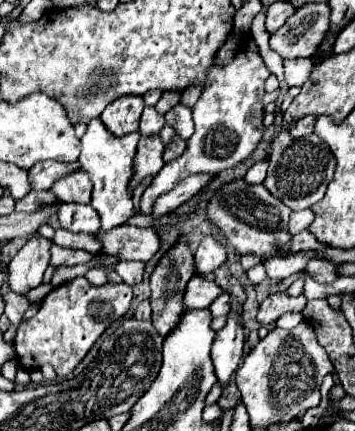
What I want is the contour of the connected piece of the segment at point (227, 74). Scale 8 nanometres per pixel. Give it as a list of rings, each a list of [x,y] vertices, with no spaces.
[[[251,41],[247,43],[235,59],[225,67],[211,67],[207,71],[207,87],[203,89],[199,101],[193,107],[193,121],[195,133],[187,141],[187,151],[181,159],[165,163],[165,167],[155,175],[151,185],[143,191],[141,197],[141,213],[151,215],[155,201],[171,191],[181,179],[193,173],[221,173],[229,167],[251,157],[257,149],[265,125],[263,125],[263,95],[265,95],[265,79],[269,77],[269,69],[265,67],[263,59],[257,53],[257,45]]]

